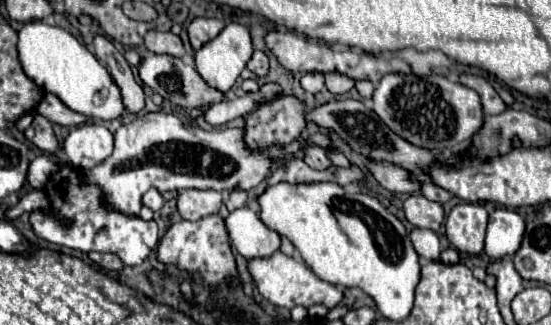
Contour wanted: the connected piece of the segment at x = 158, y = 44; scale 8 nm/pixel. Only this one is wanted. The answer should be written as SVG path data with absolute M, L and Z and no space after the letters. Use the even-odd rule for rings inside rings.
M149 31L145 35L145 47L151 53L167 53L173 57L183 57L185 55L185 47L181 43L181 39L177 35L169 33L161 33L161 31Z

